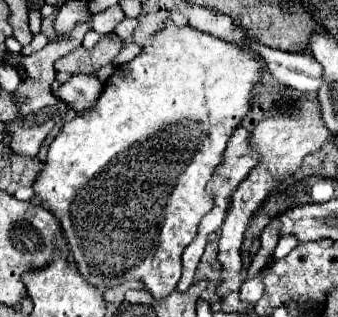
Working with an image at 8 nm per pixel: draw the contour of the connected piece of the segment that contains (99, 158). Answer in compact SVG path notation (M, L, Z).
M167 21L167 25L143 45L141 53L133 61L115 67L115 73L107 79L107 87L97 107L93 109L93 113L77 115L75 119L63 123L59 135L49 145L43 169L35 177L33 199L37 199L45 209L49 209L57 217L63 229L63 237L67 239L73 259L79 267L79 273L89 281L89 285L105 291L105 289L117 287L127 281L139 281L157 299L167 297L177 287L181 279L181 255L185 247L197 237L203 215L213 207L213 199L207 193L207 185L213 177L215 167L221 165L223 161L223 153L225 153L231 133L237 129L237 125L241 125L243 117L251 111L253 89L263 81L265 71L267 71L265 61L253 49L237 45L237 43L229 43L223 39L213 39L209 33L201 33L189 25L177 25L173 21Z

